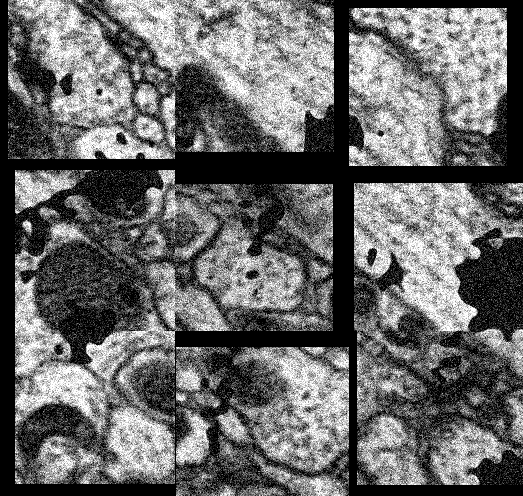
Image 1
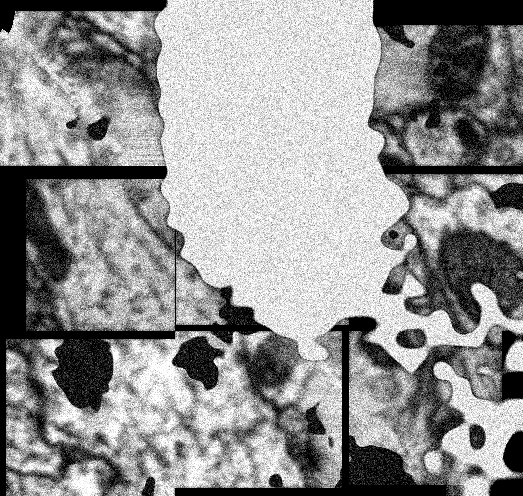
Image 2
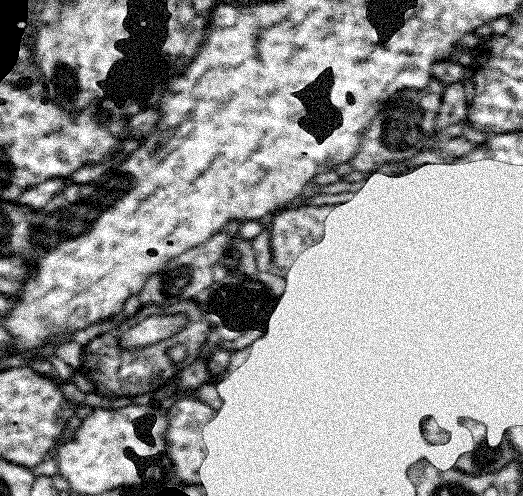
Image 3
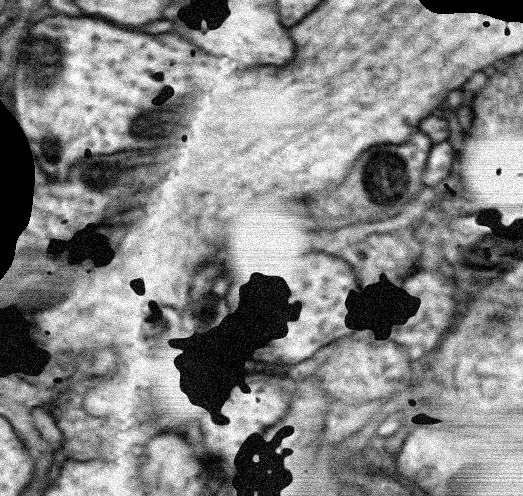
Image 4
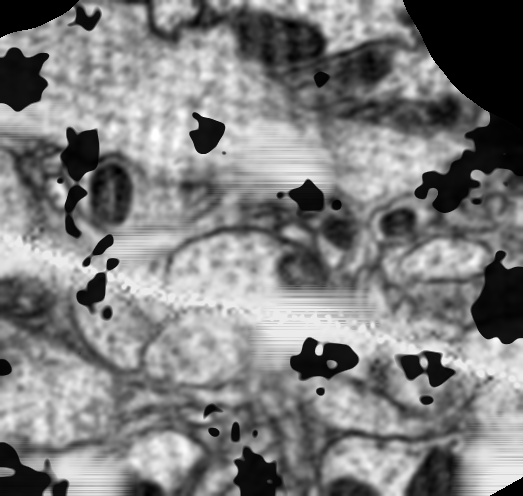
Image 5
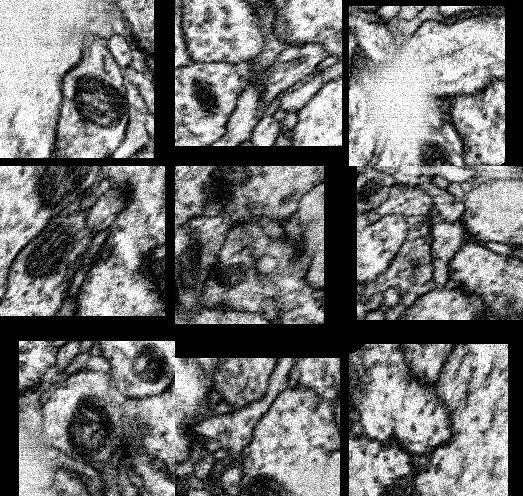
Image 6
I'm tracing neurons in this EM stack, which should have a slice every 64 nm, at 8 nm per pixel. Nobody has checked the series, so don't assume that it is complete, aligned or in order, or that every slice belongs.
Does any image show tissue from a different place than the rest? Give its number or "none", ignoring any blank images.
none

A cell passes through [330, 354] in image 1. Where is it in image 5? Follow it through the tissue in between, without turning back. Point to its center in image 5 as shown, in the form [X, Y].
[376, 304]

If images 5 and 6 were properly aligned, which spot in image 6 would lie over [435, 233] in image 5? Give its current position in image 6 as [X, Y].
[362, 228]

